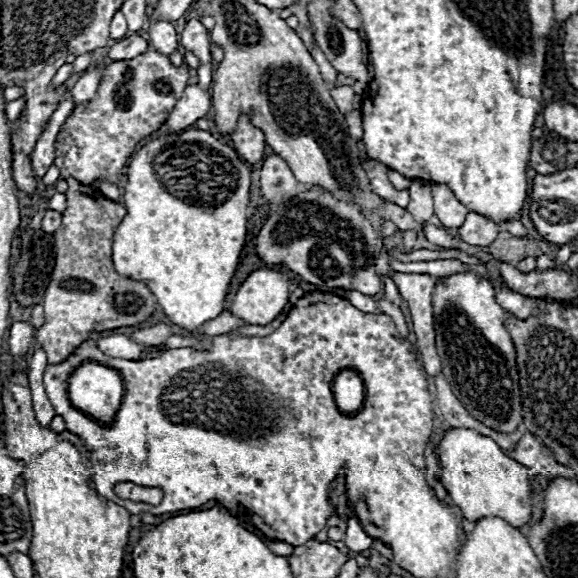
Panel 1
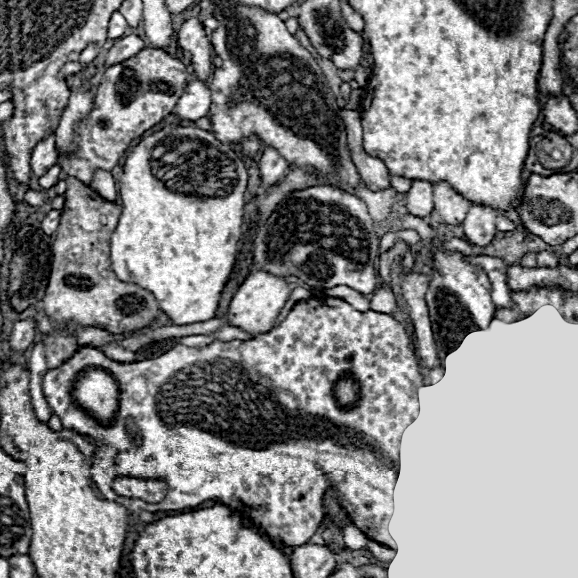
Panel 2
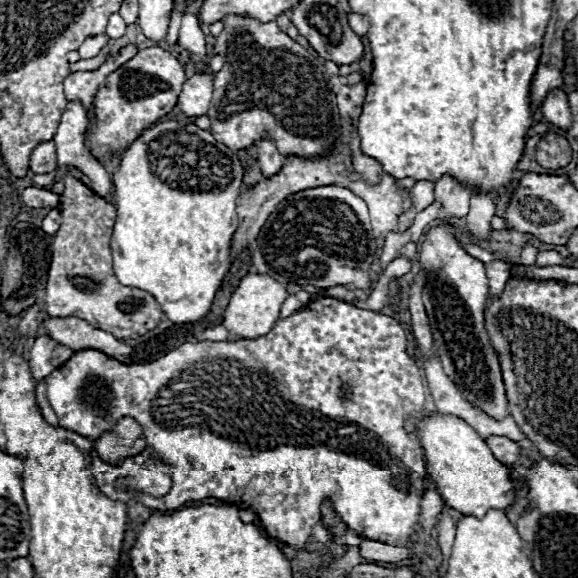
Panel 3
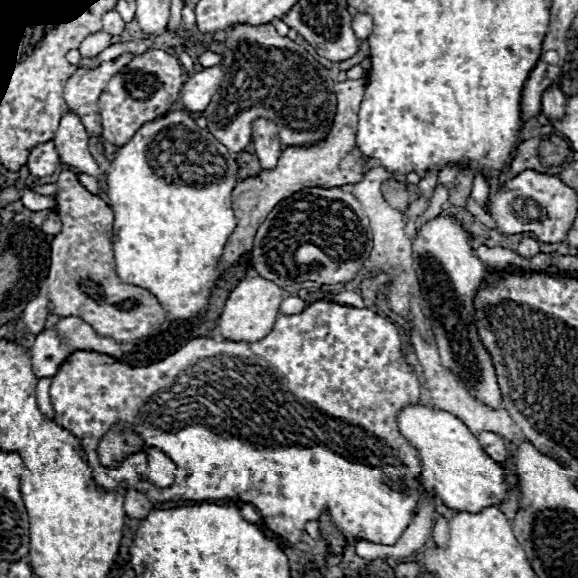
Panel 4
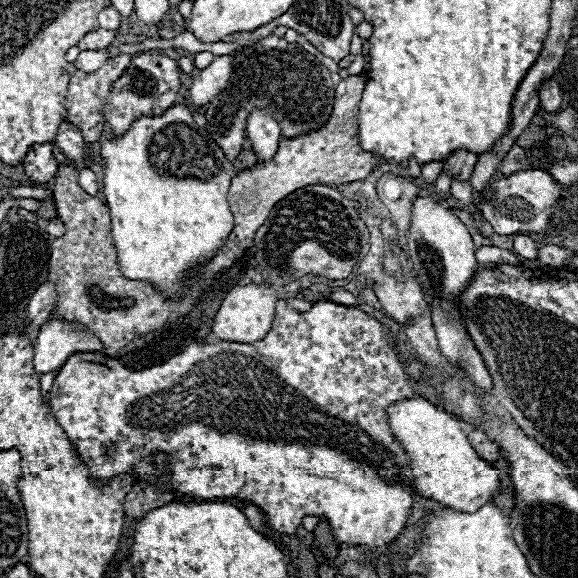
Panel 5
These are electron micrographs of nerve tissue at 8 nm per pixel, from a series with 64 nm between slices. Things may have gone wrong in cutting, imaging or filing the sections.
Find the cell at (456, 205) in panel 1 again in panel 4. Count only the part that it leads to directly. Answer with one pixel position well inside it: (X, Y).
(459, 178)

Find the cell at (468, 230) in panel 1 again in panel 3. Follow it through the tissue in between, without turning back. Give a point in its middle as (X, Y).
(483, 207)

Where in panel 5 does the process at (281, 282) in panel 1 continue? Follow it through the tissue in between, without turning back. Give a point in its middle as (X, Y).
(245, 316)

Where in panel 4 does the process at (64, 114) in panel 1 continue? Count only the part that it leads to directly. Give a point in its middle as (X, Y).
(43, 161)

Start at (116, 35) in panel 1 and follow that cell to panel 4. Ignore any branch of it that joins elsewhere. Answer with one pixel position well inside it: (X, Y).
(113, 24)

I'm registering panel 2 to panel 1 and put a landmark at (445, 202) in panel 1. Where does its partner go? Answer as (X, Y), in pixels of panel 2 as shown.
(445, 202)

